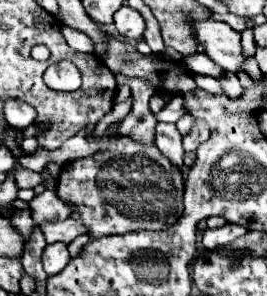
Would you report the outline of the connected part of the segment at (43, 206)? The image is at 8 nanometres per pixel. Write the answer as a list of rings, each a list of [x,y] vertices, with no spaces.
[[[49,190],[35,196],[29,202],[29,210],[31,210],[31,216],[33,216],[35,224],[65,220],[71,214],[71,208],[55,192],[49,192]]]

